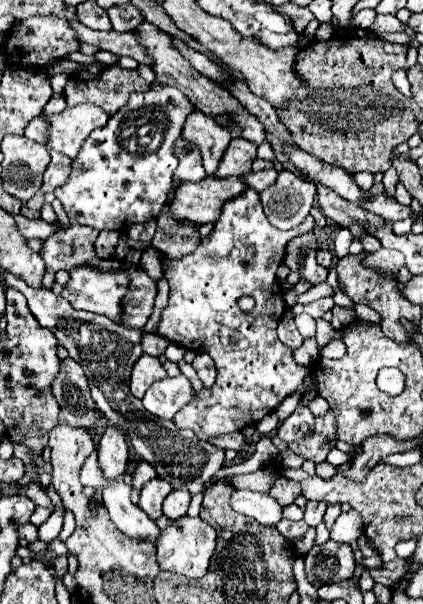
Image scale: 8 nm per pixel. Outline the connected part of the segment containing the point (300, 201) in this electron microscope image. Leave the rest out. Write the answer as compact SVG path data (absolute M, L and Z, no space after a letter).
M282 170L276 184L268 192L260 192L264 214L272 226L288 230L298 226L310 212L316 198L316 184L300 178L290 170Z

